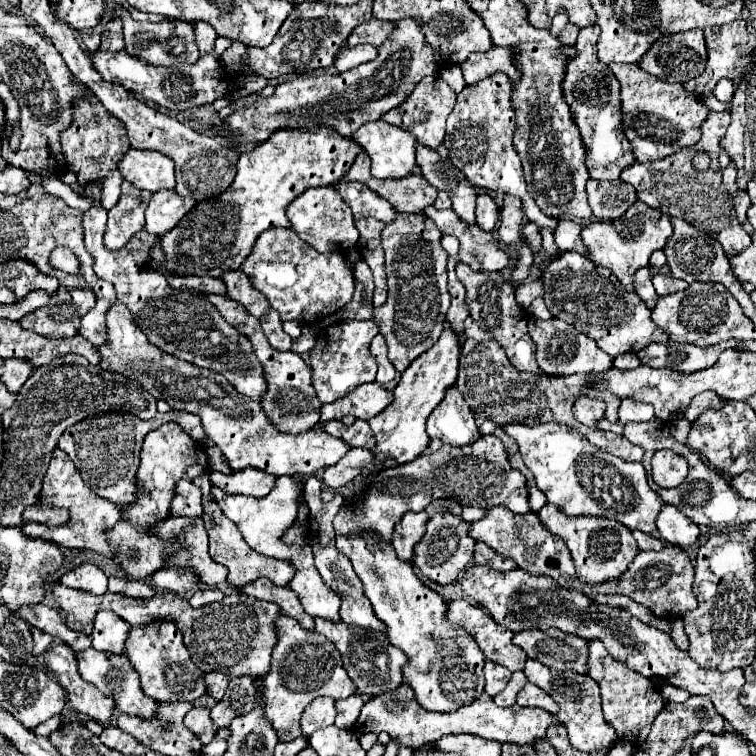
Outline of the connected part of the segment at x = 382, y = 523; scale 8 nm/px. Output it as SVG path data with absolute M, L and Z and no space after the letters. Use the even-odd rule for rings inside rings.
M487 435L465 447L443 445L433 455L421 455L411 463L383 469L371 481L365 497L361 499L361 505L349 505L345 501L345 505L337 513L337 519L333 521L335 533L345 535L357 533L361 529L371 529L377 531L385 541L391 541L395 523L407 511L423 511L435 499L453 499L461 505L473 505L483 509L491 505L505 505L513 513L531 511L527 501L525 477L519 471L511 469L503 443L497 437Z

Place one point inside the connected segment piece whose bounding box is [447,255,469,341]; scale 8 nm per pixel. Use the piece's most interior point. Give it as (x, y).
(458, 312)

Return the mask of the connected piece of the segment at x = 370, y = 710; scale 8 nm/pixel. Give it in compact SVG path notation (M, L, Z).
M403 683L399 685L399 689L383 693L381 697L367 699L357 719L357 725L353 727L353 733L379 735L381 731L385 731L387 735L397 739L401 747L411 747L411 749L421 749L423 745L431 745L449 733L471 733L499 743L533 745L537 739L545 737L545 731L553 719L555 717L545 709L523 709L519 705L497 707L487 693L481 693L479 699L475 699L471 705L461 707L455 713L435 713L435 711L423 709L415 699L413 689L407 683Z

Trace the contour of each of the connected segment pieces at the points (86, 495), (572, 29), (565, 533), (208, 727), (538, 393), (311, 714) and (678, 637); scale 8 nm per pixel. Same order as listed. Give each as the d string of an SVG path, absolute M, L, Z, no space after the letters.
M53 451L51 457L51 465L47 469L45 481L43 481L43 489L41 489L41 503L43 505L59 505L69 509L69 523L65 527L53 527L49 529L47 525L37 525L37 523L27 523L23 527L23 531L31 537L45 537L49 541L55 541L59 547L63 549L87 549L87 551L95 551L107 559L113 559L113 549L109 549L109 543L105 541L105 529L113 529L113 525L117 525L117 521L121 519L119 507L105 501L103 497L97 497L81 479L81 475L77 473L73 461L63 453L63 451Z
M568 23L559 33L558 39L562 44L575 45L579 32L580 28L577 25Z
M549 503L537 515L551 533L555 533L565 541L565 545L573 555L577 577L583 583L603 583L621 577L621 573L625 573L633 557L637 555L637 543L631 531L619 521L607 517L569 517L561 513L561 509L555 509L555 505Z
M193 707L185 715L185 725L199 737L199 741L203 745L207 745L215 739L229 739L229 729L217 727L209 717L209 709L203 709L203 707Z
M467 339L463 349L461 349L461 361L459 361L459 391L463 393L465 401L471 405L477 421L483 419L483 415L497 425L507 425L507 423L523 423L523 425L533 425L533 423L563 423L569 427L575 427L581 431L593 445L597 445L601 451L607 451L623 461L641 461L643 459L643 449L633 445L631 441L625 441L625 437L615 435L615 433L605 433L597 429L589 429L581 425L573 413L573 401L587 391L585 389L585 377L579 379L569 379L569 377L547 377L547 375L535 375L535 373L523 373L517 371L509 359L505 357L505 349L497 341L485 341L477 343L473 339Z
M317 697L317 699L313 699L305 707L305 711L301 715L303 735L311 735L317 729L329 727L329 725L333 725L333 721L335 721L335 705L333 705L333 699Z
M673 619L673 621L671 621L671 637L673 637L673 641L679 645L679 649L685 649L685 647L689 645L687 635L685 635L685 631L683 631L683 619Z

